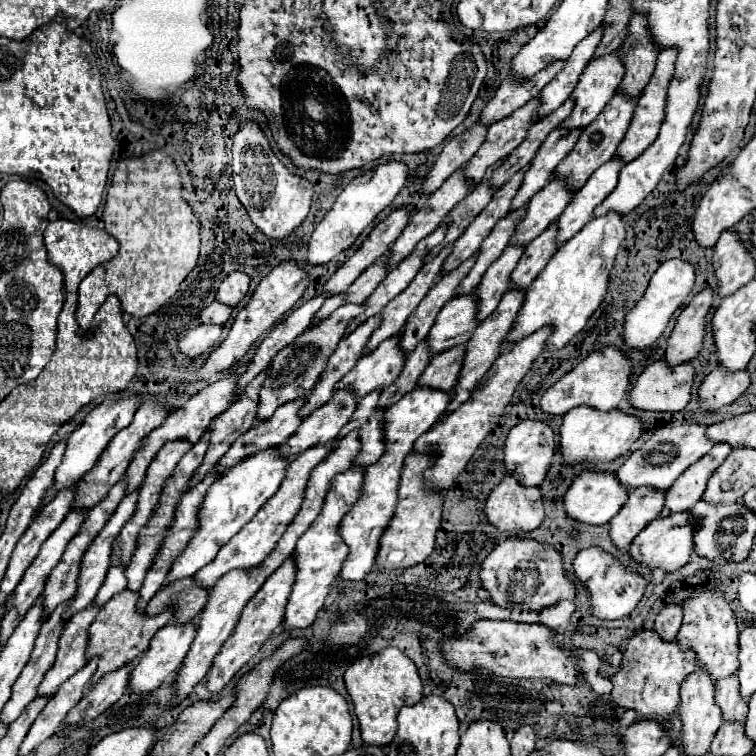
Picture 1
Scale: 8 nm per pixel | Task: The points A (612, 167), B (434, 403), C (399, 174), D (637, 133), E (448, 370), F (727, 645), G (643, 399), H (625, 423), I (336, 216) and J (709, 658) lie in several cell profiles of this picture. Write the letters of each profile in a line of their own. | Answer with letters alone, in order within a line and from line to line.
A
B
C I
D
E
F J
G
H

